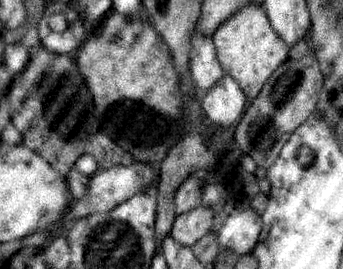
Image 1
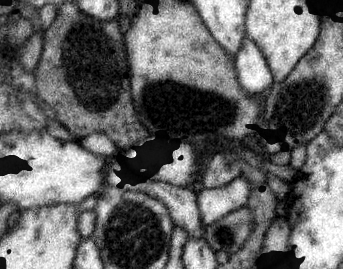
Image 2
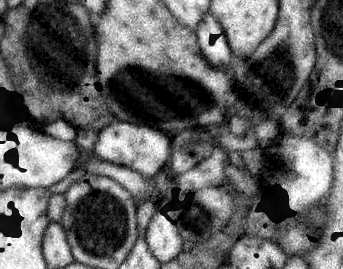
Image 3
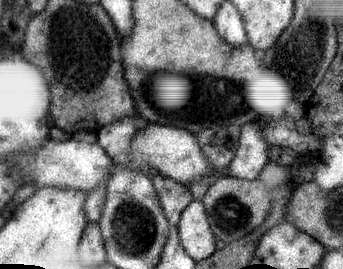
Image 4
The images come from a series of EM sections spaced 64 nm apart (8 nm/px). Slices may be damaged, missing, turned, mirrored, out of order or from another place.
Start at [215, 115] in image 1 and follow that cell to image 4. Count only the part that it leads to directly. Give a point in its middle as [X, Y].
[228, 22]

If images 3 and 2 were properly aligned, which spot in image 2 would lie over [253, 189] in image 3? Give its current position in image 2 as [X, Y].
[288, 207]

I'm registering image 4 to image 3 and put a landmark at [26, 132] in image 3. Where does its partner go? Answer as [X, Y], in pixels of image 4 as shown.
[53, 139]

